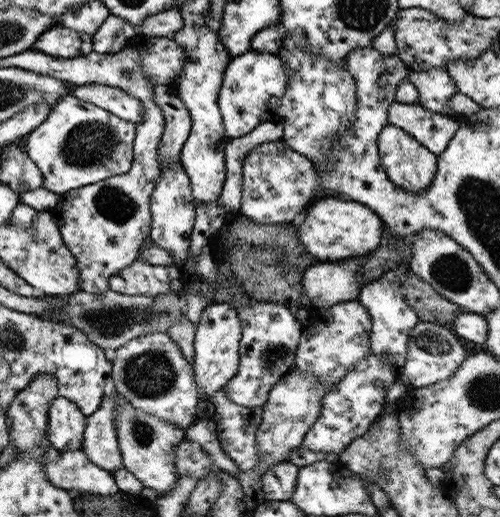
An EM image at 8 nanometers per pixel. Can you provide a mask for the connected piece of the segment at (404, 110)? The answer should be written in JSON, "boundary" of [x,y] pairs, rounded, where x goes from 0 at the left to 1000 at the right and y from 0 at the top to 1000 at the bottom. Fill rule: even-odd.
{"boundary":[[[792,195],[780,205],[774,232],[824,261],[872,302],[892,290],[922,240],[922,232],[856,215],[840,199],[816,203]]]}

